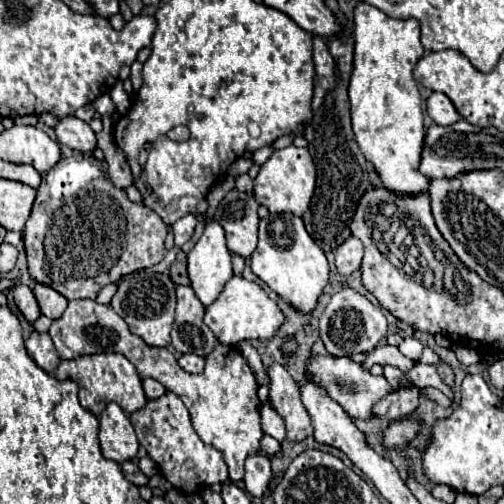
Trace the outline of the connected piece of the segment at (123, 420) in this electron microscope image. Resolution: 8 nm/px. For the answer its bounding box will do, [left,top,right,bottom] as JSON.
[99,402,139,464]

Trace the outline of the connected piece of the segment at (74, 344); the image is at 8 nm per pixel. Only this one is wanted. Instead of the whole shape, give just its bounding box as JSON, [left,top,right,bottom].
[49,300,273,484]

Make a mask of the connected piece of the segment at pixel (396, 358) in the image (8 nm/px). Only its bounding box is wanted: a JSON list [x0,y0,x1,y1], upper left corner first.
[363,346,413,374]

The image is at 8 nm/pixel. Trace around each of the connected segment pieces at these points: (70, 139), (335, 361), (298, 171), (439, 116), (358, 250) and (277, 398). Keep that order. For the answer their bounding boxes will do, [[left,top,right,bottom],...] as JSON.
[[53,116,97,152],[307,356,393,420],[255,146,317,216],[427,92,461,126],[335,236,363,276],[267,364,313,442]]

